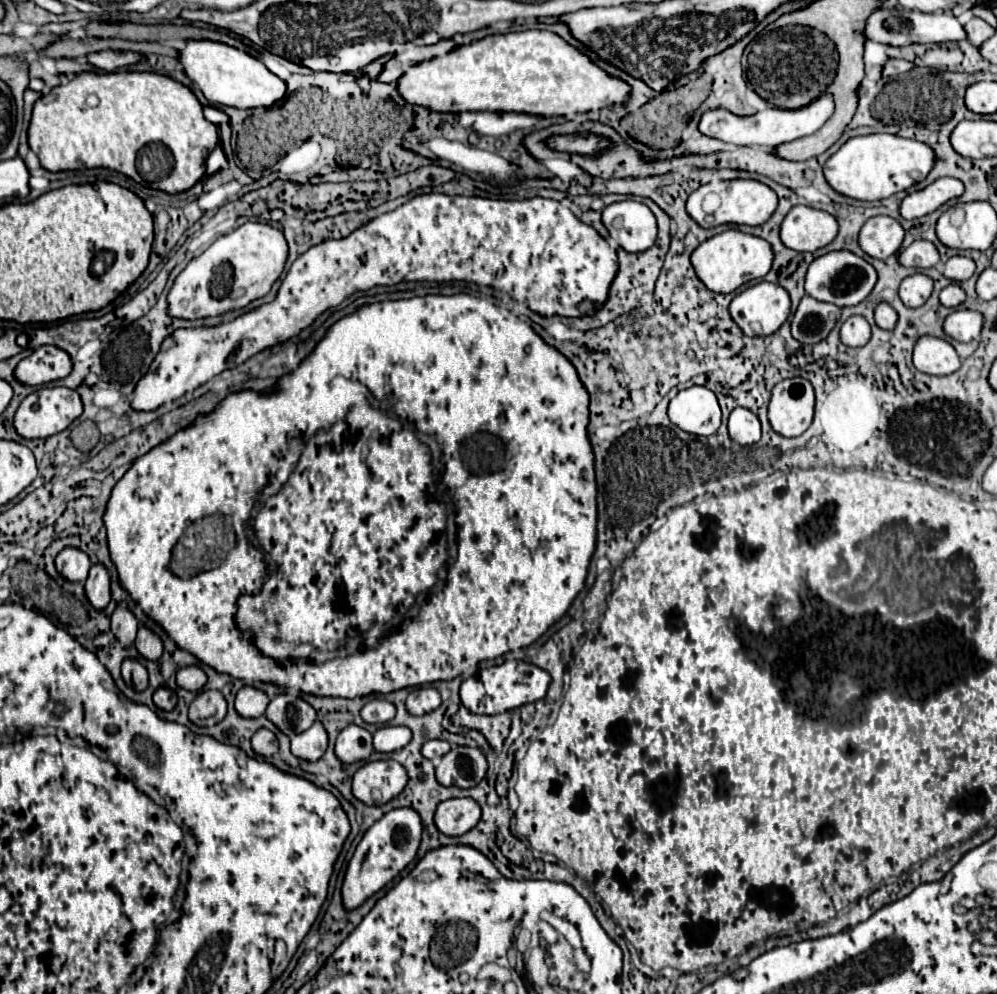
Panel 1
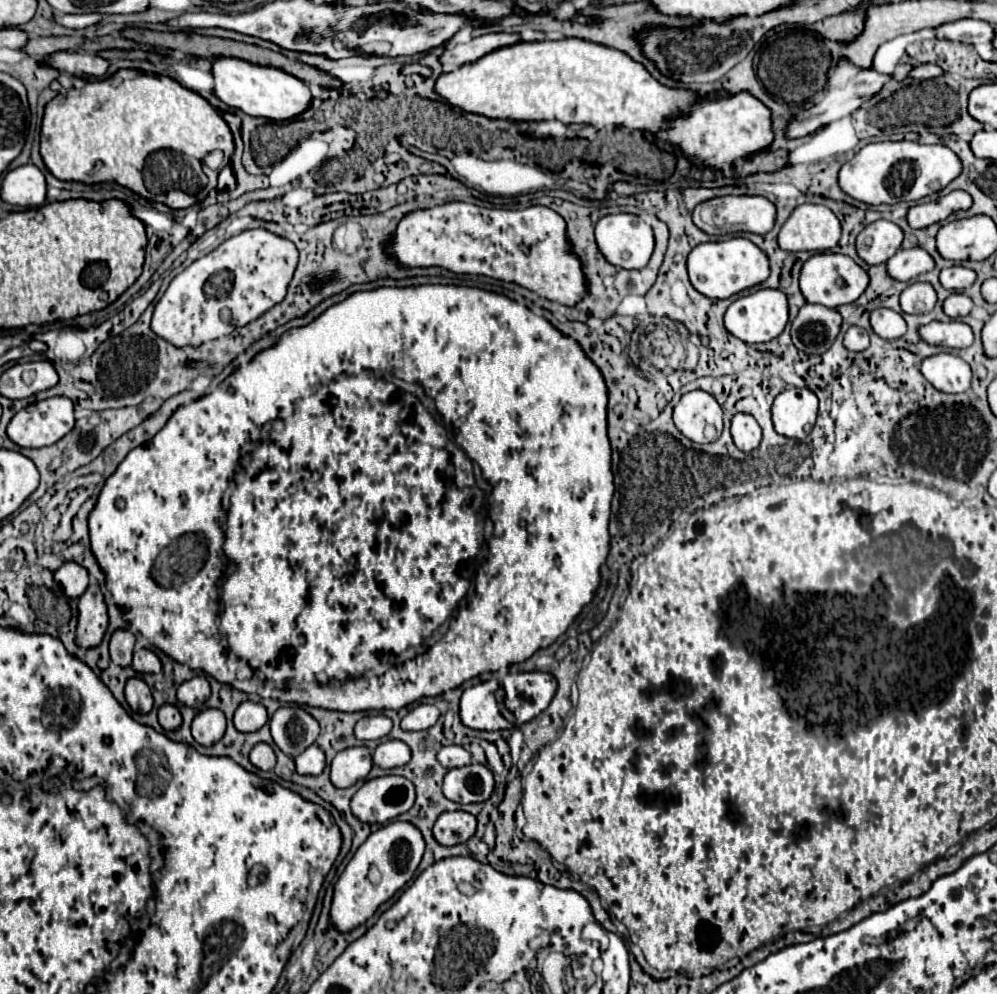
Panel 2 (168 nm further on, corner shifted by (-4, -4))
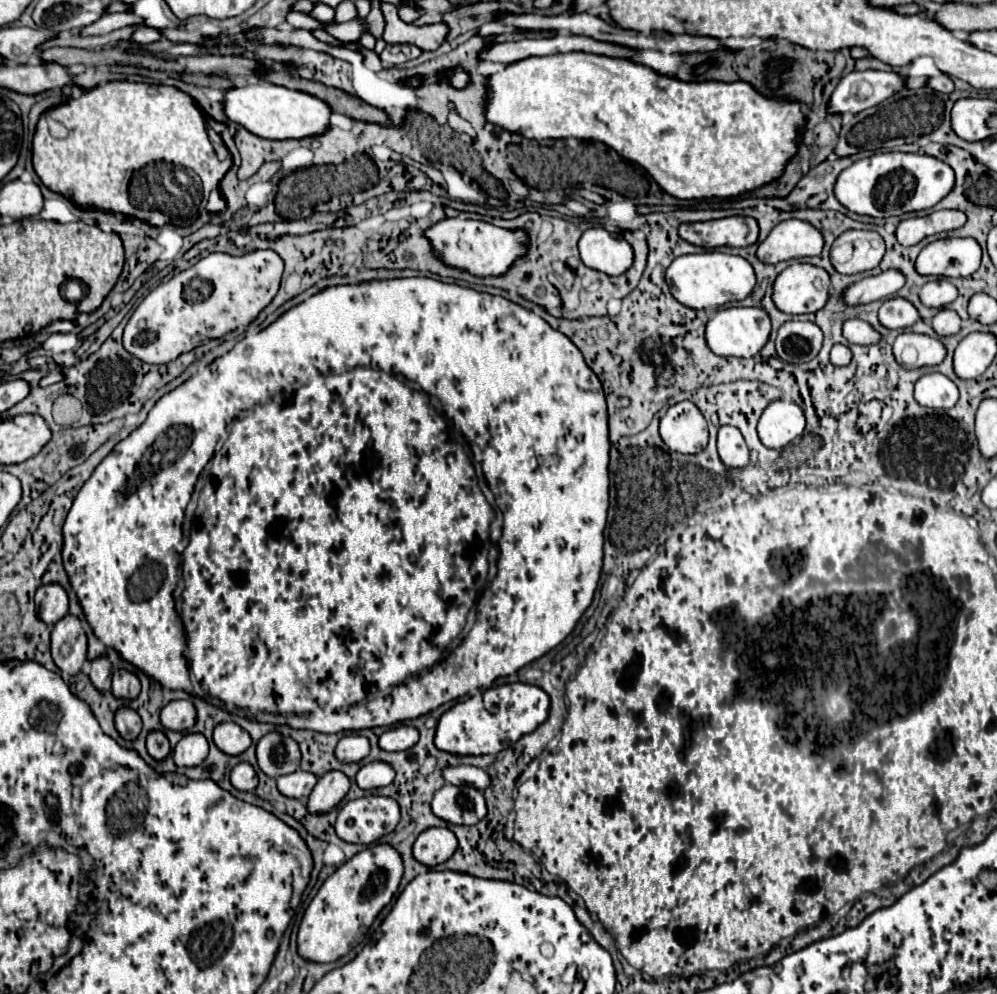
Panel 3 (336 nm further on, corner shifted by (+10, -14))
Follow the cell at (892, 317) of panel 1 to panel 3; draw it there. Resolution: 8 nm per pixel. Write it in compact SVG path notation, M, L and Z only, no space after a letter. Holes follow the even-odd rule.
M846 320L842 326L842 336L852 344L872 344L880 340L880 334L868 326L864 320Z

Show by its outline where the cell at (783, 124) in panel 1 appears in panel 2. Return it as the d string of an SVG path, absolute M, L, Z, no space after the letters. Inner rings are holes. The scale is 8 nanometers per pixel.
M849 64L848 68L842 66L836 70L831 69L824 90L813 96L814 106L798 110L796 114L792 114L792 120L786 126L786 138L794 140L794 138L810 136L818 128L824 128L836 120L850 116L854 110L858 110L862 106L862 102L872 98L880 90L880 86L888 80L890 80L890 76L882 76L882 74L874 72L872 68L870 70L859 70Z

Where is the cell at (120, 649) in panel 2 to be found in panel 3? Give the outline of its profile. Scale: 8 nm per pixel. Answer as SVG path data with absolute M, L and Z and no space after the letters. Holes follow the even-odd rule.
M96 658L90 664L90 682L96 690L108 692L112 682L112 664L106 658Z

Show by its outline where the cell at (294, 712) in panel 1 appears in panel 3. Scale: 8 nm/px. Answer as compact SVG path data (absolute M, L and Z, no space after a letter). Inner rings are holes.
M270 732L256 744L256 758L260 770L266 776L278 778L298 770L300 748L292 738L284 738L278 732Z

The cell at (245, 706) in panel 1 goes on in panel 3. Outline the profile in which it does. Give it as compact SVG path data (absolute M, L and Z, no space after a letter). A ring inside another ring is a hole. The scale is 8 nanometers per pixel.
M224 722L214 728L214 744L228 756L238 756L252 744L250 734L234 722Z

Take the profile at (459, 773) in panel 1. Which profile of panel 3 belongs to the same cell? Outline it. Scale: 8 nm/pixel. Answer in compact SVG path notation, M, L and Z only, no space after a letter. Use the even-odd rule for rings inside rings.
M444 784L432 800L432 812L448 824L478 824L486 816L486 800L474 786Z

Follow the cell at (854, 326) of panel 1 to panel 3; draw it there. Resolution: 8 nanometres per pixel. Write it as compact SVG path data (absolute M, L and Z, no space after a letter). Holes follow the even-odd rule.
M836 344L830 352L830 362L834 366L848 366L852 360L852 352L848 346L842 346L842 344Z

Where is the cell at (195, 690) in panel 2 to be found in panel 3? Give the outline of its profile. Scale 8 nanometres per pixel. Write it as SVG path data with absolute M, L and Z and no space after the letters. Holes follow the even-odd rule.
M176 700L176 702L170 702L168 706L162 708L160 722L162 722L162 726L166 730L184 732L184 730L188 730L188 728L194 726L194 722L196 722L196 710L194 710L192 702L188 702L188 700Z

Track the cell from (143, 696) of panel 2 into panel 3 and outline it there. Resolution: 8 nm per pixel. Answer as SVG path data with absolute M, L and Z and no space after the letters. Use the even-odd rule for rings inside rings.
M122 708L116 712L116 730L124 740L136 740L142 730L142 720L132 708Z

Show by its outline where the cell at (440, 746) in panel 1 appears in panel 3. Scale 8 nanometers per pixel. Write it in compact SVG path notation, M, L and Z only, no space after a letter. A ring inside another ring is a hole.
M456 766L456 768L444 768L444 778L448 784L456 786L474 786L478 790L486 790L490 786L490 774L476 766Z

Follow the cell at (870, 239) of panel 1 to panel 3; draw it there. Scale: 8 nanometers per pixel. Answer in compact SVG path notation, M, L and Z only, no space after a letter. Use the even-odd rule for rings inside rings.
M846 230L830 250L830 262L840 274L868 272L880 264L884 256L884 240L878 232Z

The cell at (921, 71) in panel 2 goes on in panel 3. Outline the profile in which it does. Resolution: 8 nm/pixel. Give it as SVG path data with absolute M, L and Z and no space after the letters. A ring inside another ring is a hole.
M938 74L938 76L930 78L928 86L934 90L940 90L940 92L946 92L946 94L950 94L954 90L954 82L946 74Z

